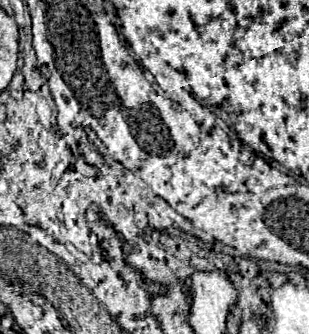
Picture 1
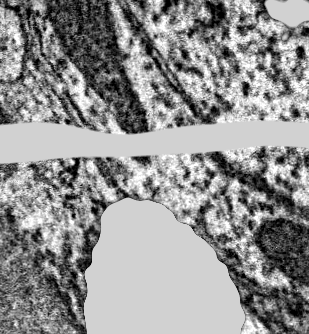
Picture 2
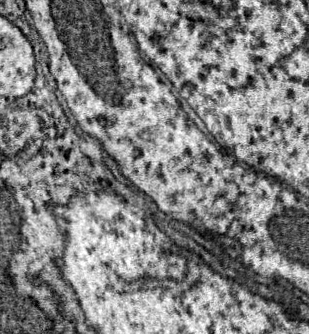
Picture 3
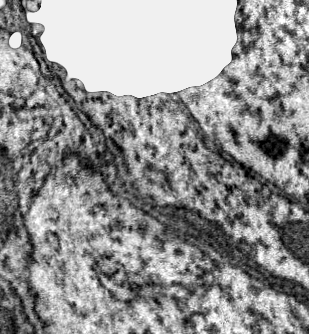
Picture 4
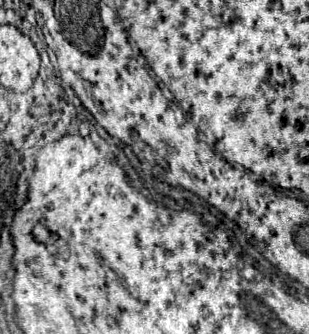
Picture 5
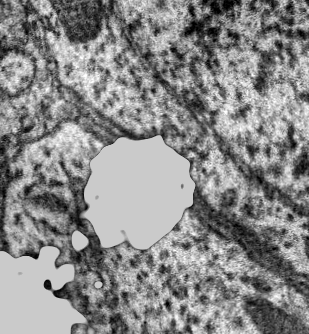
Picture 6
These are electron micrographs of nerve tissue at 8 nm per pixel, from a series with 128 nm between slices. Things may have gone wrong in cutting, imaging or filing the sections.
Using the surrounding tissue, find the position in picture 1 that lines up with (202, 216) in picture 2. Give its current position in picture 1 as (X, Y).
(215, 198)

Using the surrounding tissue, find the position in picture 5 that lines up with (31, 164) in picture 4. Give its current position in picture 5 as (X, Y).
(33, 163)

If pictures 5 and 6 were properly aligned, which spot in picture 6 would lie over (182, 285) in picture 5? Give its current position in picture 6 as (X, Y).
(176, 288)

